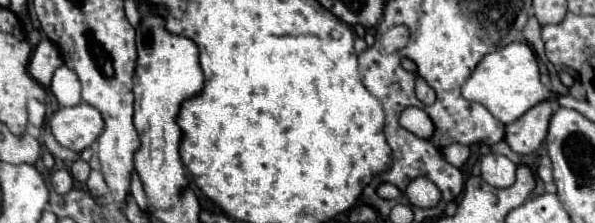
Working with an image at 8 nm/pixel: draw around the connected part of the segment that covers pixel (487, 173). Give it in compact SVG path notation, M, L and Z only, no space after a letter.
M496 153L484 155L480 161L480 169L482 169L482 179L492 187L500 187L500 189L510 187L516 179L516 165L504 155L496 155Z

